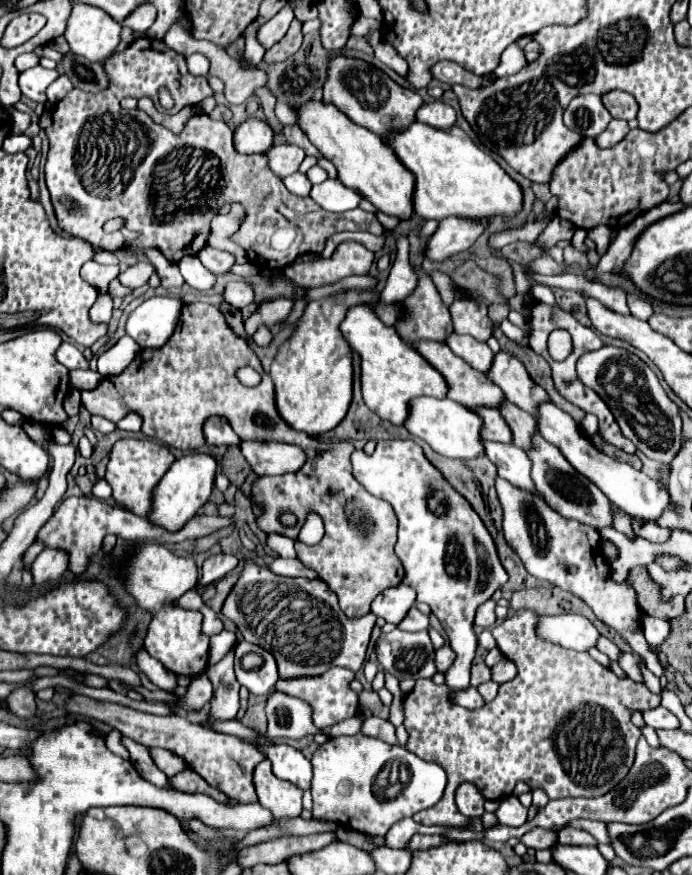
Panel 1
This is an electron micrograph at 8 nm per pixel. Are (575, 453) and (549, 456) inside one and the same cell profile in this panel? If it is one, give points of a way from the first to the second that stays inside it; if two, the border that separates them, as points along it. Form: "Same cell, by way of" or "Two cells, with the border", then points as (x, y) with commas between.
Two cells, with the border (537, 432), (546, 441), (553, 443), (553, 446), (558, 446), (561, 454), (564, 454), (564, 457), (574, 466), (574, 469), (588, 478)

